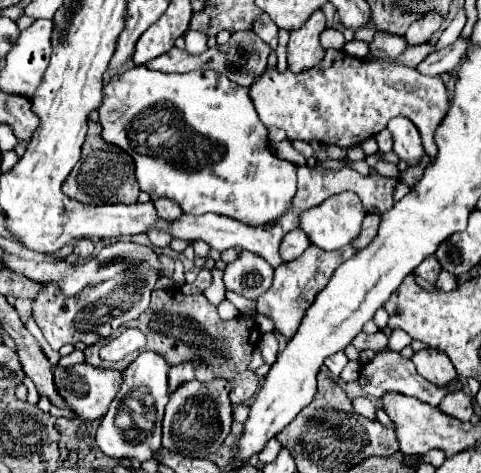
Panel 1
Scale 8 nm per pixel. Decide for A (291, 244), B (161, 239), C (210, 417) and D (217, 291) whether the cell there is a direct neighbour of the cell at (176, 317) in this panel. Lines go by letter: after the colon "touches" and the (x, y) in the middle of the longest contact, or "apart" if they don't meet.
A: apart
B: apart
C: touches (220, 378)
D: touches (208, 300)

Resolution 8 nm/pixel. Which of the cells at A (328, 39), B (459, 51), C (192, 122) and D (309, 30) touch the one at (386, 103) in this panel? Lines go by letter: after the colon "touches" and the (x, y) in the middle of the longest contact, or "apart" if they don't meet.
A: touches (335, 49)
B: touches (424, 74)
C: touches (255, 109)
D: touches (307, 69)

